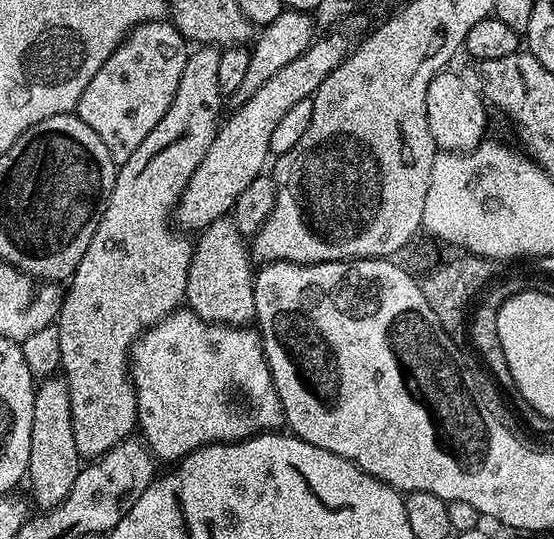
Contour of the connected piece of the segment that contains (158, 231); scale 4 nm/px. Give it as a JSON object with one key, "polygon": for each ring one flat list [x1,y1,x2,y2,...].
{"polygon":[[214,45,196,47,189,52,186,59,186,68,182,70,182,79,178,79,178,91,174,95,174,103,170,103,170,111,166,111,166,115,162,115,162,119,158,119,158,127,154,127,154,131,150,131,150,135,146,135,146,139,142,139,138,151,134,151,134,155,130,155,130,159,123,161,117,168,116,182,110,191,106,211,98,223,98,231,94,231,94,239,90,239,90,247,86,247,86,255,82,255,82,263,78,263,75,273,72,274,63,290,60,312,57,313,54,322,58,327,59,372,62,374,65,383,68,384,70,391,70,419,74,419,74,443,78,443,81,458,95,459,100,457,106,451,113,449,118,443,127,441,133,436,138,422,136,419,136,389,132,385,132,374,130,372,132,345,149,327,157,325,162,318,167,317,169,313,175,313,185,304,186,283,188,282,194,245,191,240,187,241,184,238,187,236,179,228,174,227,174,214,176,204,180,202,180,196,186,187,186,183,190,183,190,175,194,175,194,171,198,167,198,163,202,163,206,151,210,151,210,143,214,139,216,130,222,124,220,104,226,101,226,97,225,94,220,92,220,84,218,83,218,59,220,55,221,50]]}

